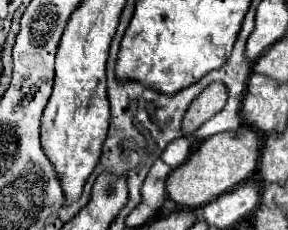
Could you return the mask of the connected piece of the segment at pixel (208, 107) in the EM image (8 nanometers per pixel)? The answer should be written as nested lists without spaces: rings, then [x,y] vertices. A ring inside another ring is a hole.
[[[210,84],[208,88],[204,88],[200,92],[198,98],[192,100],[192,104],[188,106],[184,120],[182,120],[182,134],[190,136],[194,134],[208,118],[212,118],[218,110],[222,110],[222,106],[226,104],[228,92],[224,84]]]

